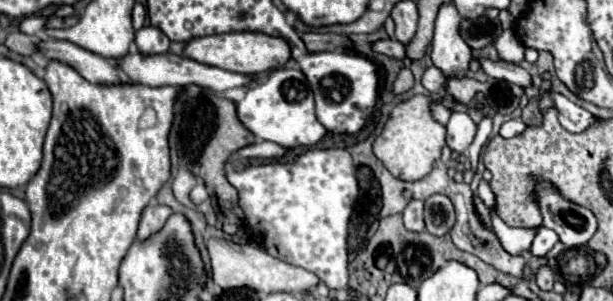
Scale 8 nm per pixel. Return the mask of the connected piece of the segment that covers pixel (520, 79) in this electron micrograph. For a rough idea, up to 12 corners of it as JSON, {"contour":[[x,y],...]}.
{"contour":[[479,59],[483,71],[499,81],[531,87],[531,75],[519,65]]}

